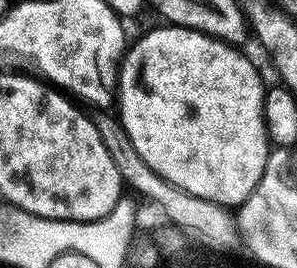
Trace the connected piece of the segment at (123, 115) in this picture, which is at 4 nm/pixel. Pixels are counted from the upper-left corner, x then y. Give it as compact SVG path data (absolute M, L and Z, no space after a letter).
M162 27L145 33L136 44L134 41L124 51L123 63L119 66L119 82L117 85L118 118L125 126L125 134L129 134L129 142L133 142L133 150L137 150L137 154L141 154L141 158L145 158L147 165L157 174L161 174L161 178L165 178L173 186L177 186L197 198L205 198L213 201L214 204L224 206L240 206L253 194L256 186L261 182L269 153L267 127L263 121L265 83L263 84L262 78L259 77L254 62L249 57L242 56L239 53L242 51L238 47L226 44L223 40L217 40L213 36L207 36L203 32L194 32L192 28Z

